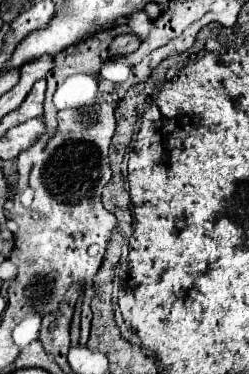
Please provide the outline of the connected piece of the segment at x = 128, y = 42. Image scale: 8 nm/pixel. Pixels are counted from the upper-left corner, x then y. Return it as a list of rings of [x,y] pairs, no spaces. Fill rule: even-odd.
[[[121,34],[113,40],[111,48],[109,48],[109,54],[111,56],[127,56],[131,52],[135,52],[141,44],[141,38],[133,36],[133,34]]]

